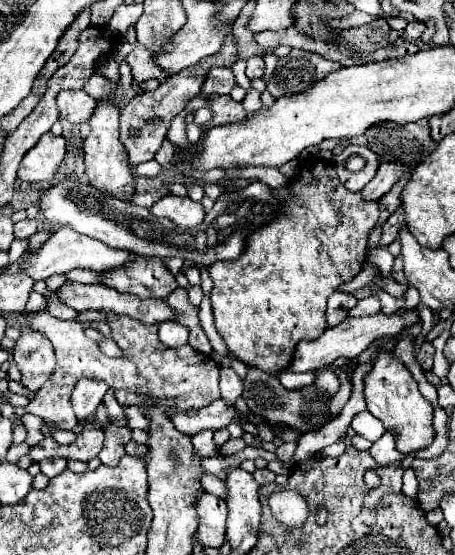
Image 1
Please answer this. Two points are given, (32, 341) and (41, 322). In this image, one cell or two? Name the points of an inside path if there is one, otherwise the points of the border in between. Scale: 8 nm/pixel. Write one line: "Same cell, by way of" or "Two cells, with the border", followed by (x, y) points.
Two cells, with the border (25, 329), (30, 329), (46, 336), (53, 344), (55, 352), (56, 365), (54, 373), (51, 373), (50, 378), (46, 380), (46, 383), (36, 393)

